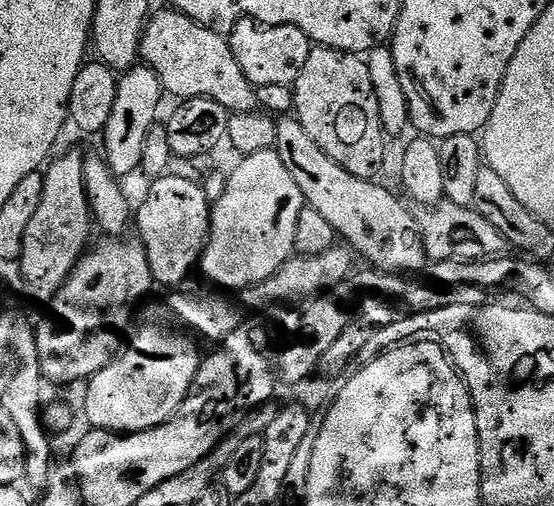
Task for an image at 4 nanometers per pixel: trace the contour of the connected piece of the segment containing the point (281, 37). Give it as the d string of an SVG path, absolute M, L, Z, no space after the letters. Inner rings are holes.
M243 18L228 34L232 54L236 54L236 62L240 62L240 70L255 86L293 85L295 78L304 70L304 62L308 62L308 54L312 42L300 30L291 24L272 26L260 24L256 20Z

